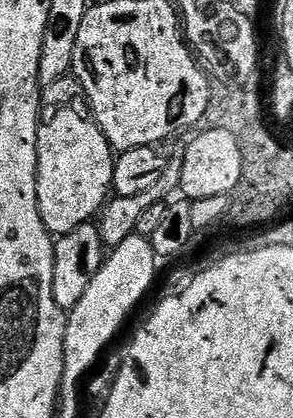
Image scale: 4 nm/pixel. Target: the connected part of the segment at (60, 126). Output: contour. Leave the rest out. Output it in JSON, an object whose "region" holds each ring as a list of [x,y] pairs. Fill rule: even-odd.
{"region":[[[68,77],[46,84],[41,91],[39,112],[39,140],[37,141],[37,205],[41,221],[52,236],[73,233],[83,223],[90,223],[104,210],[113,188],[113,169],[116,156],[111,142],[97,125],[87,94],[78,79]]]}

